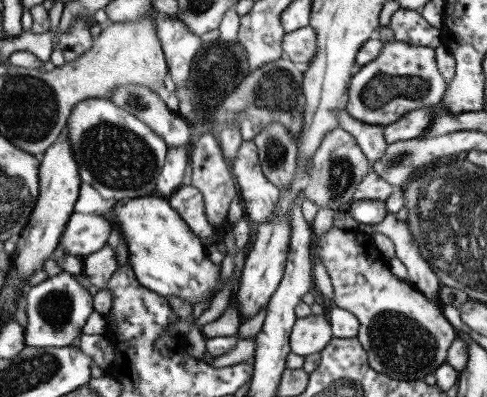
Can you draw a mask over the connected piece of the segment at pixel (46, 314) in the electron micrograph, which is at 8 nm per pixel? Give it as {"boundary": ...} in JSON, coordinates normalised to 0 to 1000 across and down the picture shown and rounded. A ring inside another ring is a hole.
{"boundary":[[[125,683],[111,698],[57,725],[51,738],[51,791],[55,819],[47,829],[53,874],[138,874],[146,859],[162,846],[181,796],[199,776],[189,766],[189,746],[156,710],[146,690]]]}

